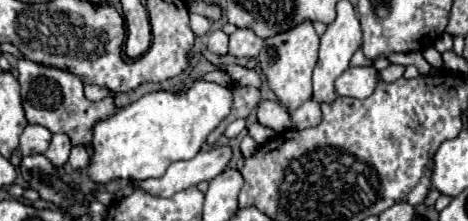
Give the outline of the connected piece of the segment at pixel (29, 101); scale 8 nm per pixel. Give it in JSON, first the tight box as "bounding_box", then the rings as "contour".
{"bounding_box":[17,58,117,146],"contour":[[[21,58],[17,62],[19,70],[19,84],[21,84],[21,98],[23,98],[23,110],[29,120],[29,124],[39,124],[49,128],[53,134],[63,132],[71,138],[73,146],[91,146],[93,138],[93,126],[101,120],[111,118],[115,114],[117,106],[113,96],[107,96],[99,102],[91,102],[83,94],[83,82],[59,68],[49,68],[35,64],[27,58]]]}

